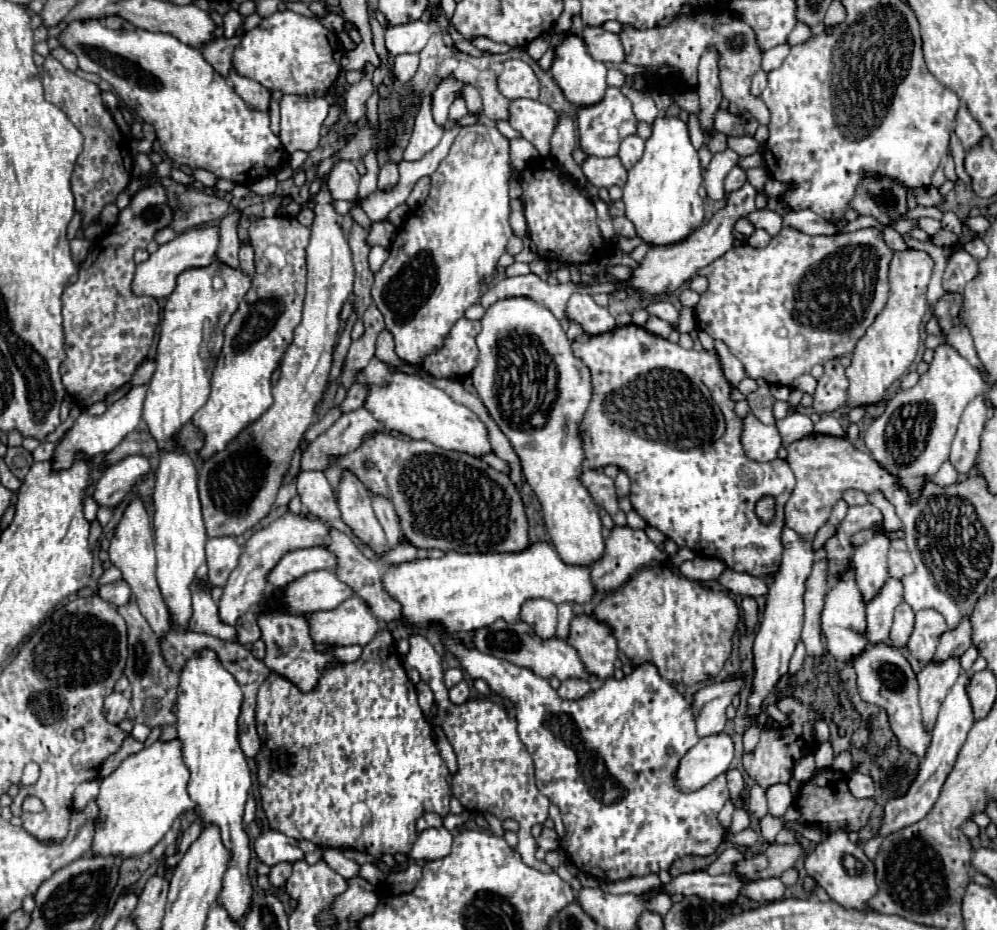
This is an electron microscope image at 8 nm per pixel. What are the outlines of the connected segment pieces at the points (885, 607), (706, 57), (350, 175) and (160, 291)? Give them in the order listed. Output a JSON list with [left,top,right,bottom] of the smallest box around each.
[[867,578,903,644],[697,46,721,130],[329,160,361,200],[133,226,219,298]]

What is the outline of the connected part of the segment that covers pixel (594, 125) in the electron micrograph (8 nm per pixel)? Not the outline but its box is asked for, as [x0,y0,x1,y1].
[577,88,637,156]

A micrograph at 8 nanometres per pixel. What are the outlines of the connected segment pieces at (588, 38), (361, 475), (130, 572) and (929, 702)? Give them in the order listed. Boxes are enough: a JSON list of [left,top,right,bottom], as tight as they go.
[[583,28,625,64],[323,432,529,554],[109,498,173,638],[917,658,961,728]]

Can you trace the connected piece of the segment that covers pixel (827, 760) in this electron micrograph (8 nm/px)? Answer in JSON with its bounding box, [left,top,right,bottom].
[815,742,833,770]

